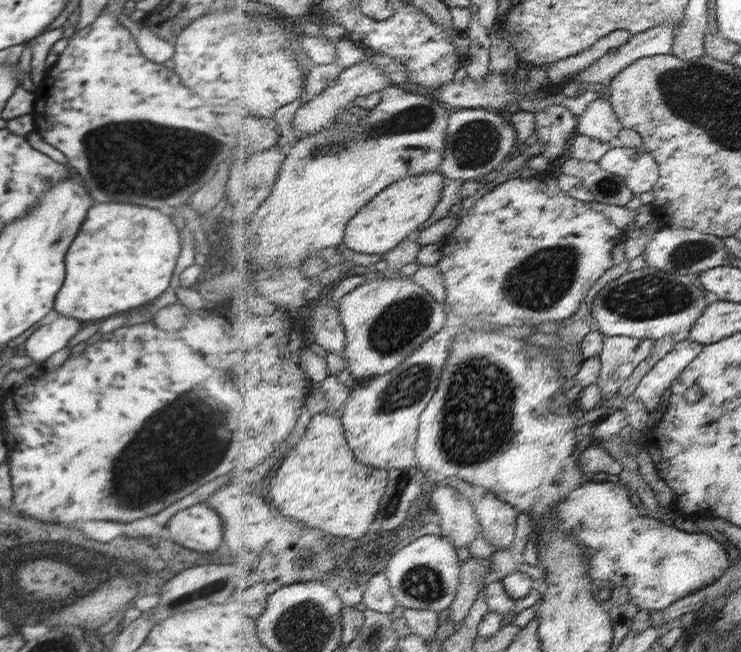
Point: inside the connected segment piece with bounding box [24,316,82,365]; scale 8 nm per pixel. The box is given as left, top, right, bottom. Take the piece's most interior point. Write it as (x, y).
(49, 338)

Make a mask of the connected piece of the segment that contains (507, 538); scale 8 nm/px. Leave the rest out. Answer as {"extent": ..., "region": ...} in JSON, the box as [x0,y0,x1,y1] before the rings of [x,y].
{"extent":[477,490,519,549],"region":[[[486,490],[477,506],[483,536],[487,537],[494,547],[504,549],[512,547],[516,541],[519,510],[510,502],[500,498],[498,493]]]}

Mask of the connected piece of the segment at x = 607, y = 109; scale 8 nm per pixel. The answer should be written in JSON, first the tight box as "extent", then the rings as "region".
{"extent":[578,97,624,148],"region":[[[598,97],[591,101],[588,110],[580,116],[578,134],[587,134],[602,141],[608,141],[614,148],[614,142],[620,137],[624,127],[611,99]]]}

